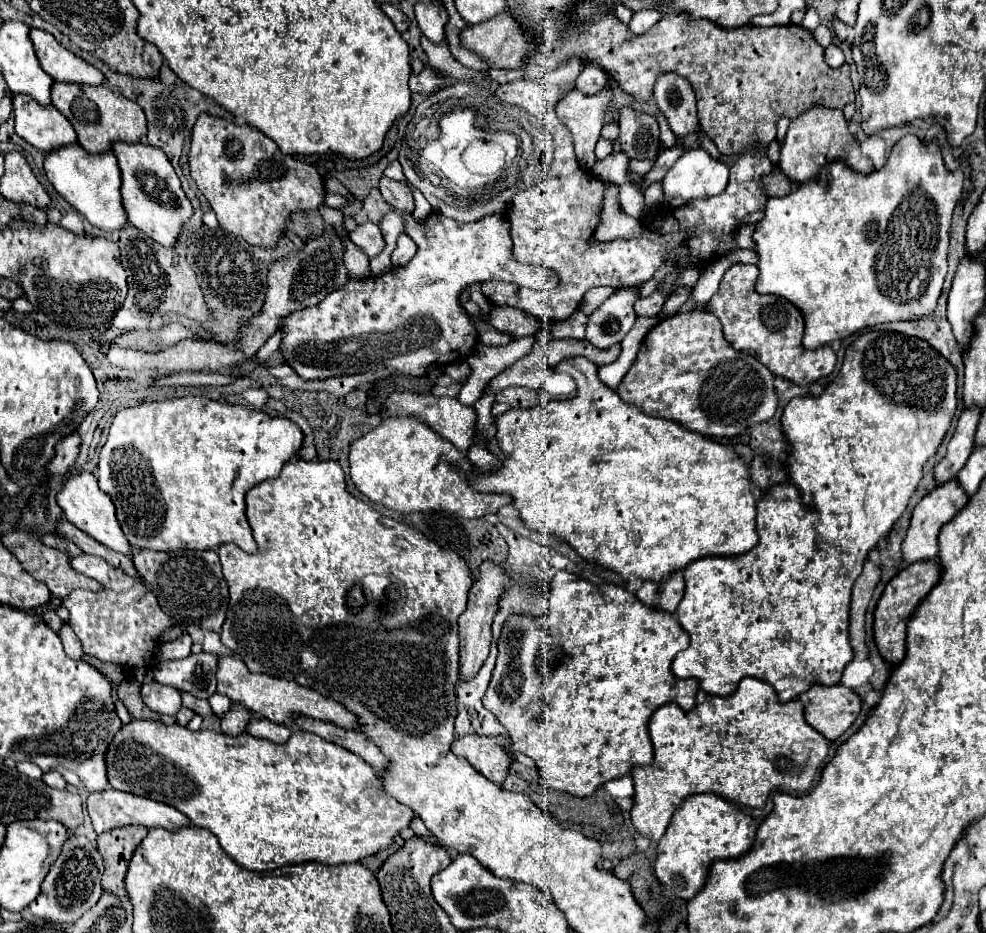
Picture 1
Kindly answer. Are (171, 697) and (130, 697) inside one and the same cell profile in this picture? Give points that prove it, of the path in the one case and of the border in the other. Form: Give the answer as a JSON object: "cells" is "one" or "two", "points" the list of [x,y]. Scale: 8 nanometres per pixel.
{"cells":"two","points":[[142,685],[140,689],[140,695],[143,699],[143,702],[145,703],[145,706],[148,706],[151,710],[153,710],[153,712],[174,716]]}

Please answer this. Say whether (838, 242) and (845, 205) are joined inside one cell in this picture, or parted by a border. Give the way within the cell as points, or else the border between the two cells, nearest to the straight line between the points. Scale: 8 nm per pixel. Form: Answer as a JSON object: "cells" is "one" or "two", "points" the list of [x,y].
{"cells":"one","points":[[837,245],[830,233],[837,210]]}

